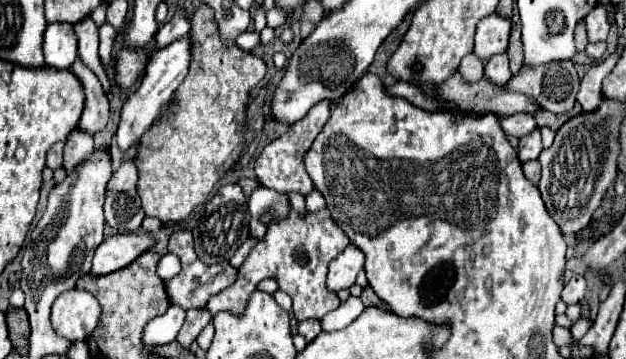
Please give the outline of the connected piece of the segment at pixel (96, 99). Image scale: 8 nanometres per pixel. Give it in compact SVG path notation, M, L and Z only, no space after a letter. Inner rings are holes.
M80 60L72 64L72 72L76 72L76 76L80 78L86 90L86 104L80 118L80 130L94 136L106 128L108 116L110 116L110 104L102 92L100 82L96 80L96 74L88 72L88 68L80 64Z

